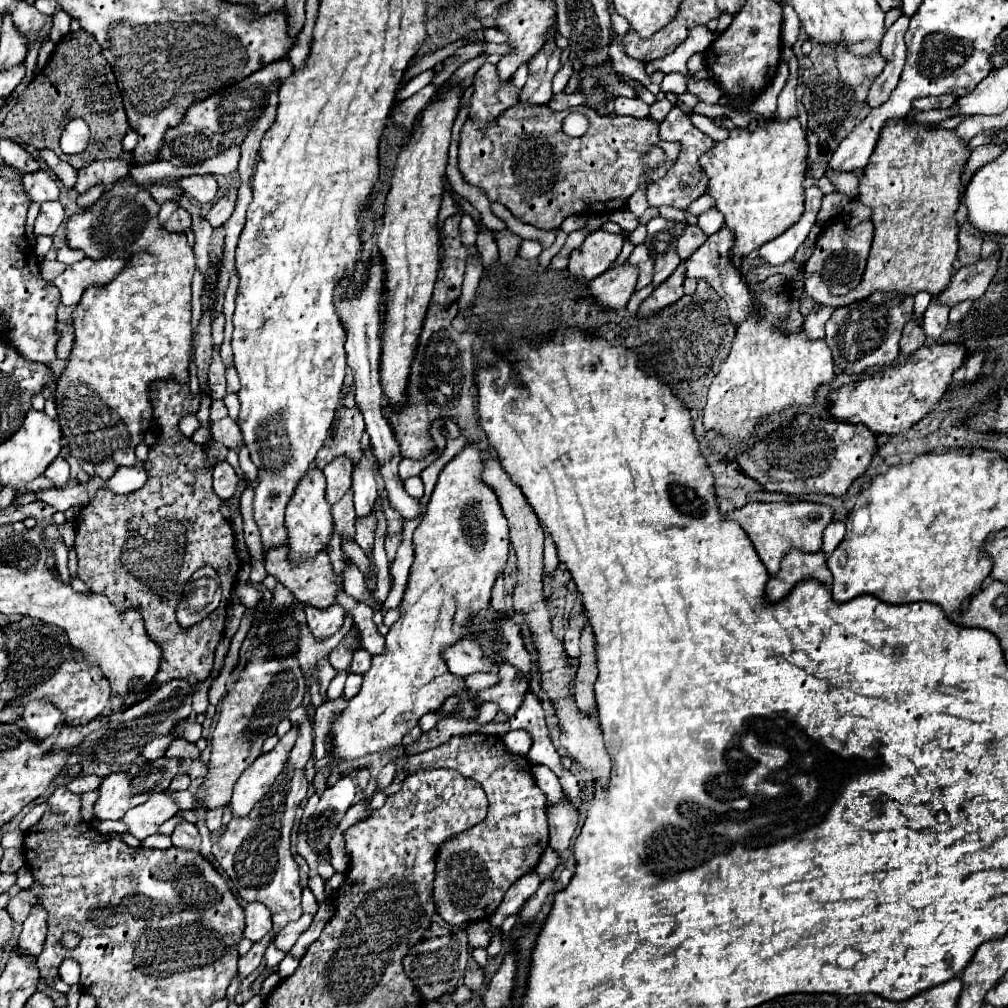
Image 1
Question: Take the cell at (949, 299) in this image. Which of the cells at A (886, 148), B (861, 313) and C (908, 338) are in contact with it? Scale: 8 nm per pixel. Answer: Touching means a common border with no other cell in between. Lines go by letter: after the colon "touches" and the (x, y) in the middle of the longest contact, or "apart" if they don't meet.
A: touches (949, 282)
B: apart
C: apart

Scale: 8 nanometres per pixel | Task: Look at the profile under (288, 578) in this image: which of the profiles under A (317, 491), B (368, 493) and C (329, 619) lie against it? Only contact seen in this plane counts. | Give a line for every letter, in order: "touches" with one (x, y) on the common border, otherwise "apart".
A: touches (303, 558)
B: apart
C: touches (319, 607)

